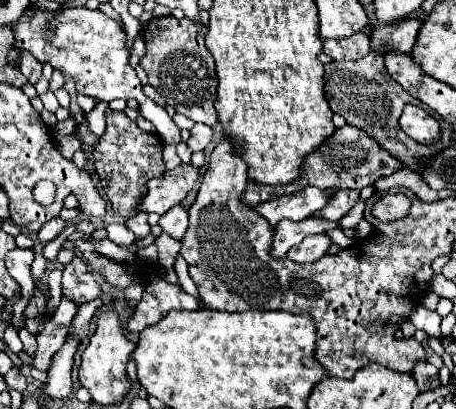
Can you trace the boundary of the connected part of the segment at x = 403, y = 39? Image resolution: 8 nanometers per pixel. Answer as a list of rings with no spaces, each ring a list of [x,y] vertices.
[[[403,18],[391,24],[379,24],[371,32],[371,50],[385,54],[387,50],[411,52],[415,46],[415,38],[423,26],[421,18]]]

